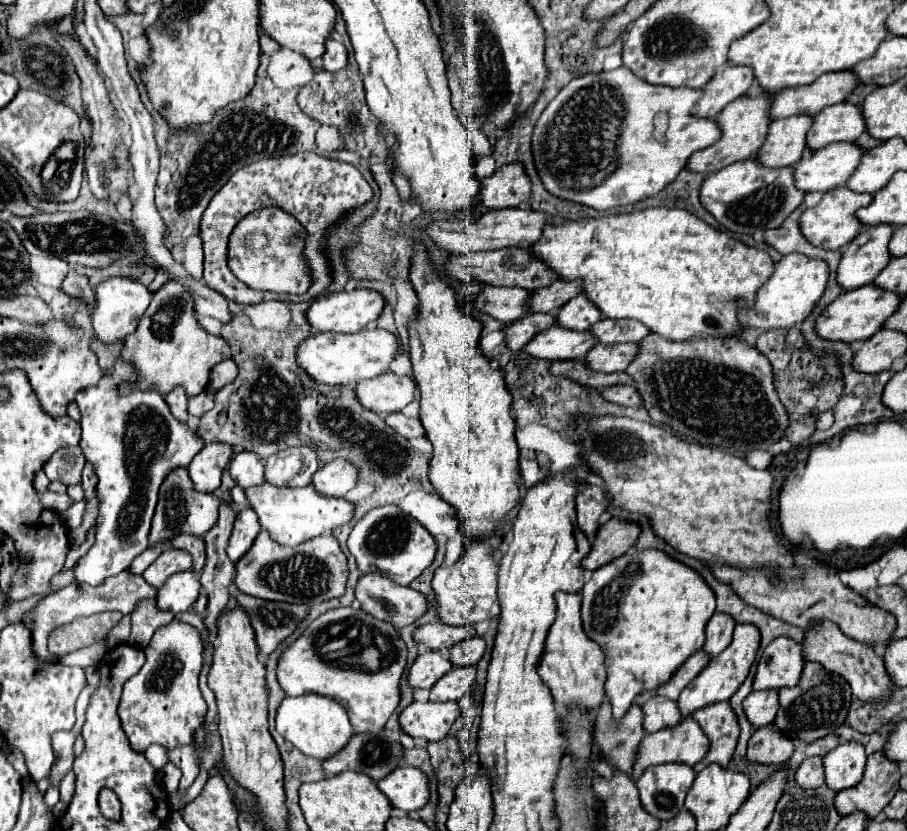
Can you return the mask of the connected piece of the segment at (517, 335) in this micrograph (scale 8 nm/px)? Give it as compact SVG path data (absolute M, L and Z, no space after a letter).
M536 312L506 326L506 344L512 352L522 350L538 332L556 326L556 314Z

